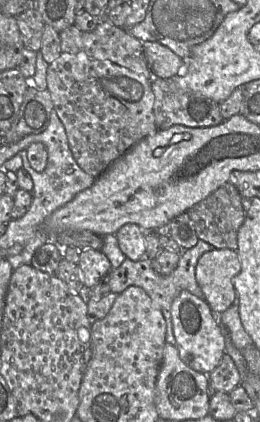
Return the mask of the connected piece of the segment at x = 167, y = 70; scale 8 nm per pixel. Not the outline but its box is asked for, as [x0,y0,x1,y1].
[142,41,186,78]

